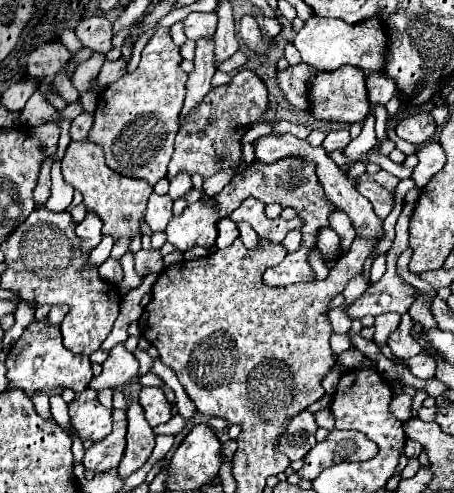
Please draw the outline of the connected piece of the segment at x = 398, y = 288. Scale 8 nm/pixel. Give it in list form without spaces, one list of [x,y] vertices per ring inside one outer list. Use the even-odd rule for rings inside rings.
[[[415,203],[404,204],[403,210],[398,217],[395,226],[396,234],[393,245],[386,254],[387,272],[385,272],[385,276],[383,276],[379,282],[371,284],[371,286],[367,288],[367,292],[365,292],[365,294],[355,302],[355,304],[351,304],[351,306],[347,308],[347,314],[349,314],[351,318],[363,318],[363,316],[369,316],[369,314],[371,314],[371,316],[379,316],[379,314],[385,314],[385,312],[405,314],[405,312],[409,310],[409,306],[413,304],[413,286],[411,286],[411,284],[407,284],[407,282],[399,276],[399,272],[397,272],[397,258],[403,250],[409,247],[408,228],[414,208]]]

